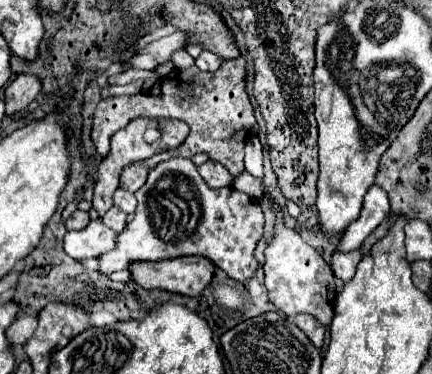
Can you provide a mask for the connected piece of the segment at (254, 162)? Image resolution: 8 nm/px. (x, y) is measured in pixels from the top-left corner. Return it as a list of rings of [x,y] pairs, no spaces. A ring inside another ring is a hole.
[[[255,134],[245,140],[245,170],[257,178],[263,178],[263,154],[261,142]]]

